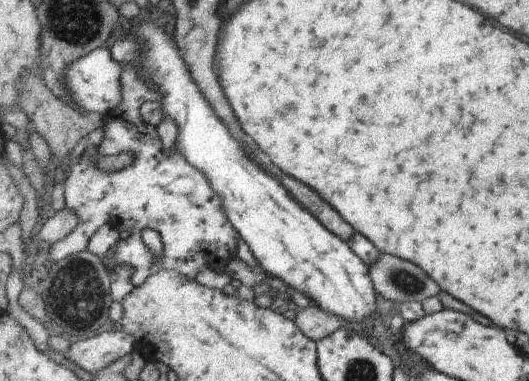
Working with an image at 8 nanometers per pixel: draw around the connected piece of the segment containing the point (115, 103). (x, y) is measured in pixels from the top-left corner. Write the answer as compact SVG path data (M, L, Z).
M109 46L100 47L88 56L77 60L67 69L67 82L73 99L90 113L100 113L103 115L108 112L116 113L125 105L124 86L122 86L122 64L112 59L112 52Z

